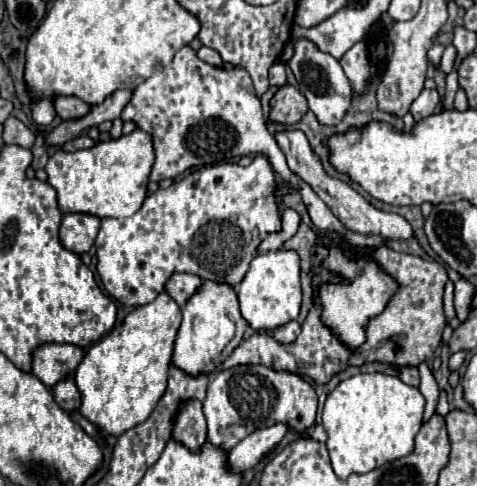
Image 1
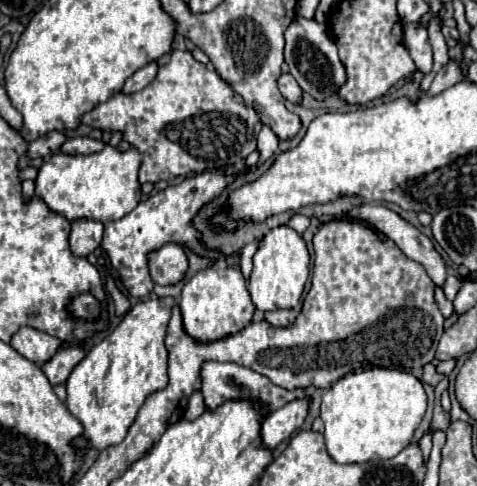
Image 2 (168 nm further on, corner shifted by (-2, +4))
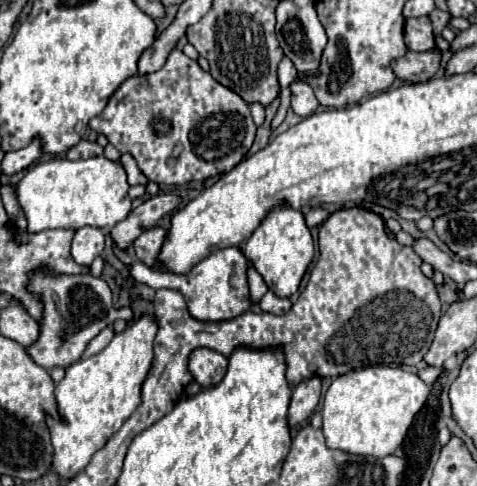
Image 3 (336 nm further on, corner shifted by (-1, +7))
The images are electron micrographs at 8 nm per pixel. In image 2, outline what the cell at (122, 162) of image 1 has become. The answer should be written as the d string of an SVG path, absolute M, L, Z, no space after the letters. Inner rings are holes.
M106 145L100 153L92 155L52 155L40 169L36 177L36 197L42 199L50 211L66 217L68 221L76 219L94 219L100 223L116 221L128 215L142 199L138 169L142 153L130 149L120 153L118 149Z

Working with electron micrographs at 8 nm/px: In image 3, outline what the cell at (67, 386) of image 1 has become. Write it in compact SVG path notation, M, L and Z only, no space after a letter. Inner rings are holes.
M39 272L31 278L29 288L39 292L45 302L45 316L41 324L41 336L27 350L29 356L41 368L67 368L77 362L87 344L105 328L111 326L117 318L125 318L125 308L115 308L111 290L105 280L91 274L83 276L55 276L51 272Z

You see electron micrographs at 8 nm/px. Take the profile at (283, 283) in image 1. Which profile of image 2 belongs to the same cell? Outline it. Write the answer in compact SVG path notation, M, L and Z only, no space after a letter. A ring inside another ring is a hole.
M278 225L270 229L258 243L258 249L252 257L254 269L248 283L248 291L252 303L260 311L274 311L274 309L292 309L298 305L308 273L310 273L310 255L302 235L298 235L288 225Z

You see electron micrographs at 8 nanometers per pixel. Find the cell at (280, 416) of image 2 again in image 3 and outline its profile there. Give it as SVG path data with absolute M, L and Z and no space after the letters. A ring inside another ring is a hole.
M313 376L313 378L301 382L293 390L293 396L291 396L291 404L289 404L289 412L287 412L289 426L297 426L305 418L309 418L311 412L315 410L315 406L319 404L319 396L321 396L321 378L319 376Z

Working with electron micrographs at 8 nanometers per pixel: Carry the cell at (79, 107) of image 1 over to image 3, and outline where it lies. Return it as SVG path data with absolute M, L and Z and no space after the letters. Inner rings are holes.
M179 48L169 54L165 66L159 72L127 78L109 98L105 110L89 120L89 126L95 132L105 134L119 152L133 154L147 180L171 186L181 186L191 180L205 180L215 174L229 172L245 158L257 130L249 104L239 94L219 84L197 64L197 60L187 58Z

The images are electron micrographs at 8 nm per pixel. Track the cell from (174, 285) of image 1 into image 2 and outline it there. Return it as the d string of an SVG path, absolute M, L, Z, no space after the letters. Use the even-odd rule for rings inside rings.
M166 243L148 255L150 277L158 285L172 285L182 279L188 269L188 259L178 243Z

